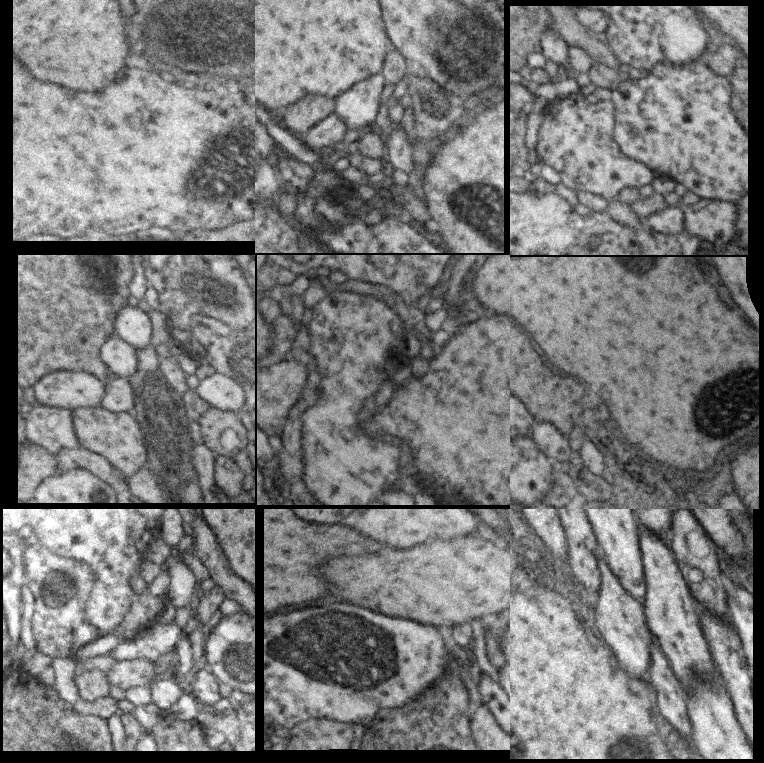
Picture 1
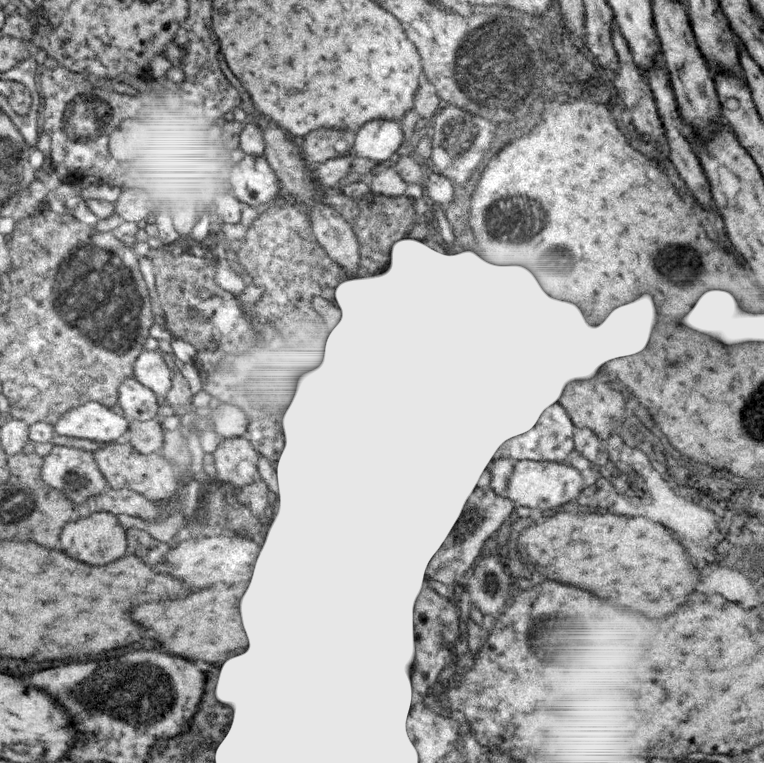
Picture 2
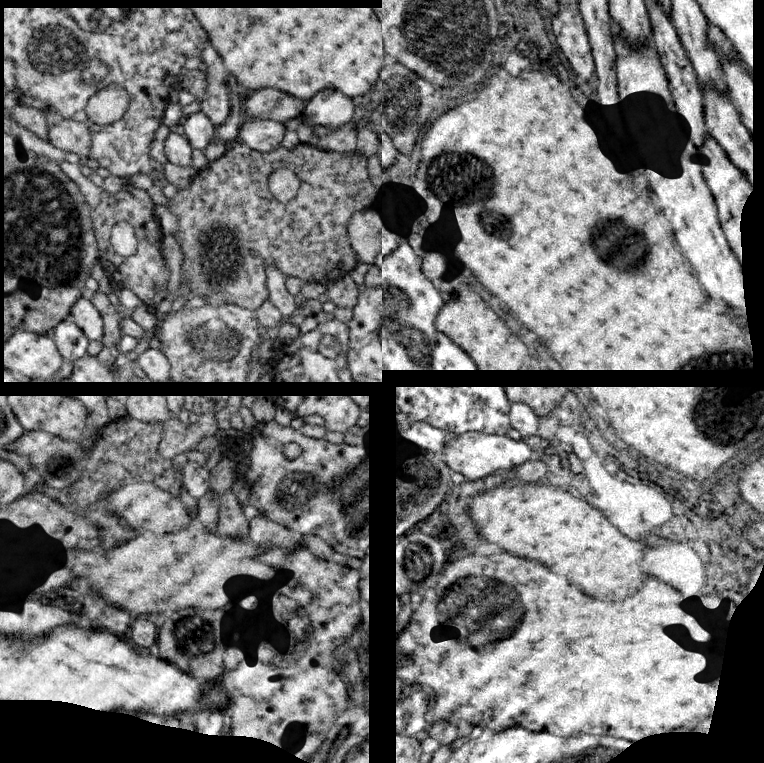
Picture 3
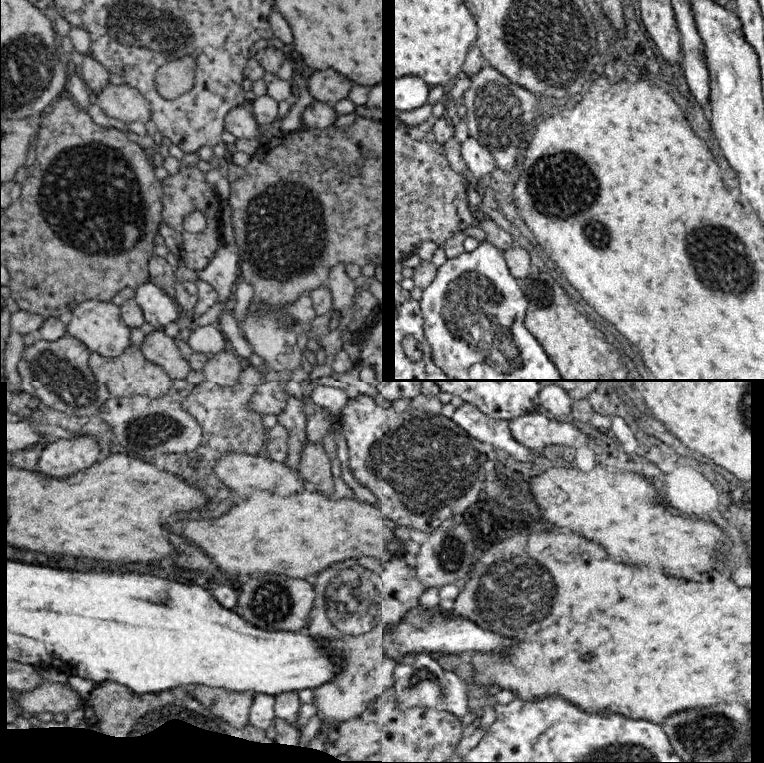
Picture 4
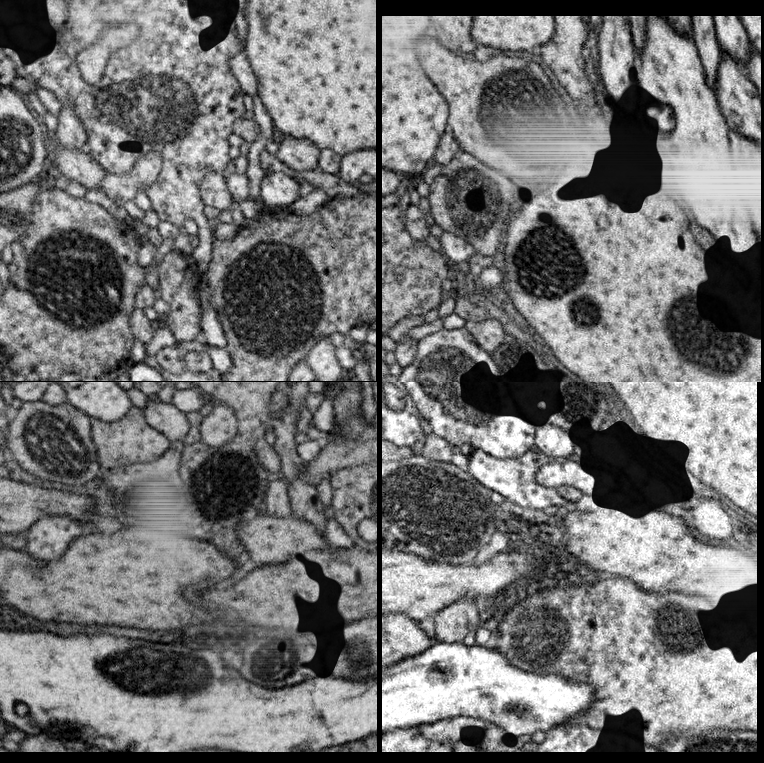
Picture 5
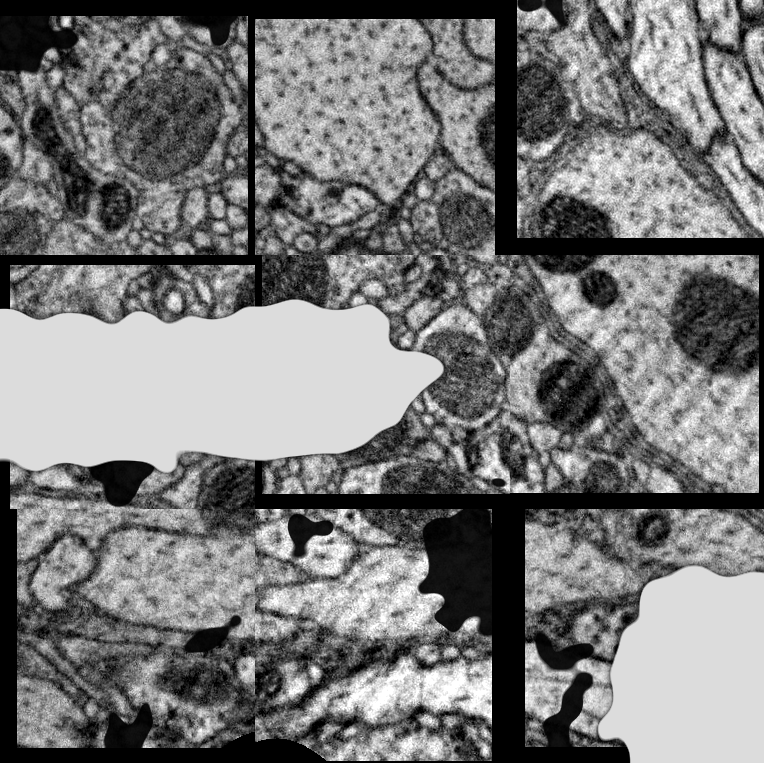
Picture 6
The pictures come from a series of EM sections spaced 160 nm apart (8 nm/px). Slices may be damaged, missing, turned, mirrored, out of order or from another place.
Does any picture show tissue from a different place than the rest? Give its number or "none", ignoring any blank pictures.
none

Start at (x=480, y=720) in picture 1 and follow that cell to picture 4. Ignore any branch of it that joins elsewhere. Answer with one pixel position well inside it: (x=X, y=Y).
(x=233, y=708)

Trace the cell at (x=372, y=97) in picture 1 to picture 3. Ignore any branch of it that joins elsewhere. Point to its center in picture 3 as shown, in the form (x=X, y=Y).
(x=332, y=109)

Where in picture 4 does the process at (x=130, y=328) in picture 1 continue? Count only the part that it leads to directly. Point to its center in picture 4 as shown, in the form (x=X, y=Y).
(x=159, y=310)

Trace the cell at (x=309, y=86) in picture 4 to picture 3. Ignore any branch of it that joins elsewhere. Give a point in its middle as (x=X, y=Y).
(x=271, y=105)

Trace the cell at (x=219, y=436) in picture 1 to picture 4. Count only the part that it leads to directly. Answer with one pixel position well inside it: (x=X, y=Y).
(x=222, y=371)

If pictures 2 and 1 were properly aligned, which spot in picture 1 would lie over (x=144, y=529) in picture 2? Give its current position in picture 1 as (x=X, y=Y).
(x=121, y=494)

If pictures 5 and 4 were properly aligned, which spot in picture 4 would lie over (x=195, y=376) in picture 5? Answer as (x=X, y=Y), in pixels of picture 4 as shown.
(x=201, y=305)

